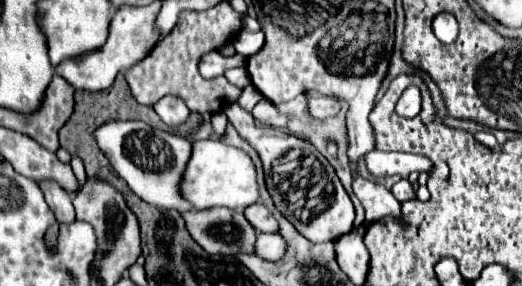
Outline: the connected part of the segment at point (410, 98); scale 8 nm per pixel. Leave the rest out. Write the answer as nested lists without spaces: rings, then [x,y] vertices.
[[[416,86],[408,87],[399,98],[395,112],[405,118],[414,118],[421,111],[421,93]]]

